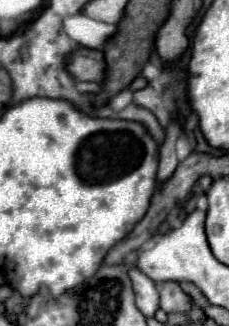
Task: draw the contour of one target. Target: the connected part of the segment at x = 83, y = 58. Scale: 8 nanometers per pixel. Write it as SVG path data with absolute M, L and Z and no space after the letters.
M77 49L69 61L69 73L77 81L97 81L101 83L105 79L105 55L99 49Z

